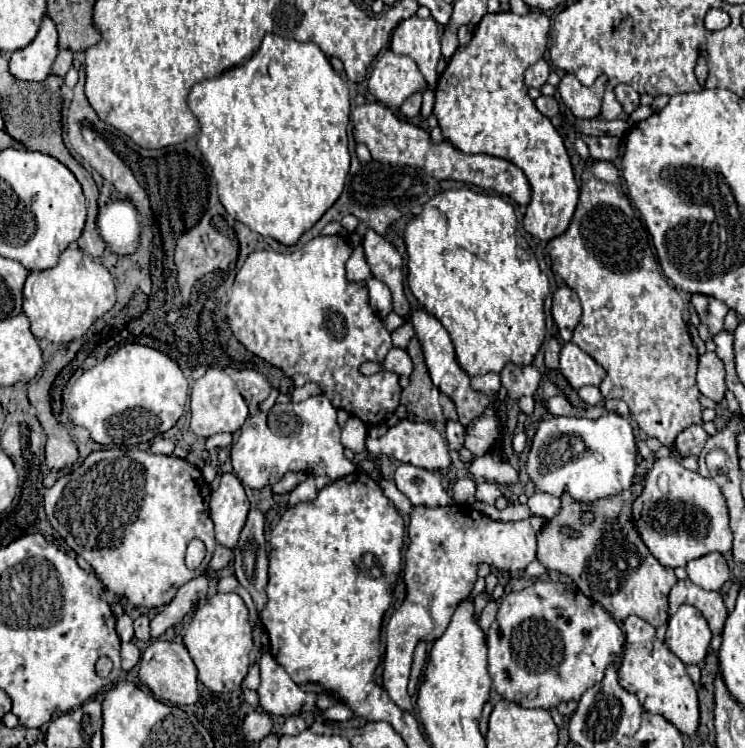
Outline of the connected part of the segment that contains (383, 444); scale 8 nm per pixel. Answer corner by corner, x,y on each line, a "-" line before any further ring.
401,420
397,426
389,428
387,434
383,434
381,438
371,438
367,436
365,440
365,450
369,454
385,454
385,456
393,456
399,462
407,462
407,464
415,464
419,468
427,468
427,470
441,470
441,468
449,468
451,466
451,456
449,450
445,446
443,436
429,424
429,422
411,422
411,420

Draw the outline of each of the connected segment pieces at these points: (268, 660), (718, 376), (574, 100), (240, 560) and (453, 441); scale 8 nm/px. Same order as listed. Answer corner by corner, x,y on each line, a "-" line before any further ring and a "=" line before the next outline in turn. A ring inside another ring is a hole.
265,652
259,660
261,686
257,690
261,708
275,716
293,716
297,712
317,712
317,694
301,690
289,674
=
705,352
699,356
697,386
703,396
721,402
725,394
725,368
715,352
=
567,74
557,86
561,100
579,120
591,120
599,116
601,98
605,92
607,76
599,76
593,86
583,86
573,74
=
249,510
247,522
243,526
239,544
235,546
235,578
239,584
251,594
257,614
261,618
261,612
267,604
267,542
263,536
263,512
261,510
=
447,422
445,426
445,438
447,438
447,444
449,444
449,450
457,452
463,448
463,442
465,442
465,428
459,424
459,422

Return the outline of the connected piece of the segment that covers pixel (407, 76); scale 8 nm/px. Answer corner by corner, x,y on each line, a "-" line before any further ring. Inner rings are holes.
385,50
369,76
369,92
387,108
399,108
411,94
425,90
425,78
409,56

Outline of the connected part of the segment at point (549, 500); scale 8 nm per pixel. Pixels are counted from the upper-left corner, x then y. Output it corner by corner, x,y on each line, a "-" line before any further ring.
535,492
531,498
529,498
529,508
533,514
537,516
543,516
543,518
555,518
561,510
561,500
557,496
551,496
551,494
543,494
543,492

